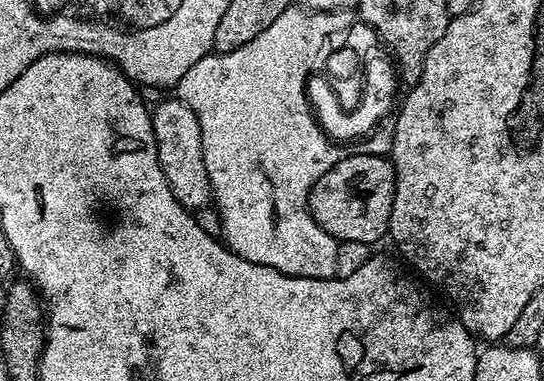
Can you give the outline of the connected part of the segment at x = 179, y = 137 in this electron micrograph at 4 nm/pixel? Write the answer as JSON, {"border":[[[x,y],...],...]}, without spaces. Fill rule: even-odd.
{"border":[[[171,96],[167,102],[153,107],[150,119],[156,140],[158,163],[164,172],[164,180],[168,180],[168,188],[172,188],[172,196],[186,210],[199,212],[212,202],[208,168],[204,168],[204,148],[200,136],[200,120],[196,120],[196,112],[192,112],[182,99]]]}

